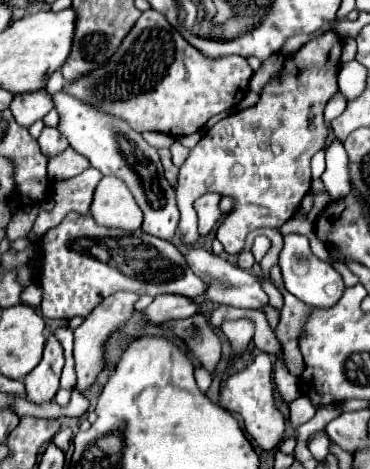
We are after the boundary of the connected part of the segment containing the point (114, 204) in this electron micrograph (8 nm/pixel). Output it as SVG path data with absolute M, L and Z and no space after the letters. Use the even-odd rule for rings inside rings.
M104 176L94 192L92 218L104 226L136 230L142 226L142 210L134 196L116 176Z

